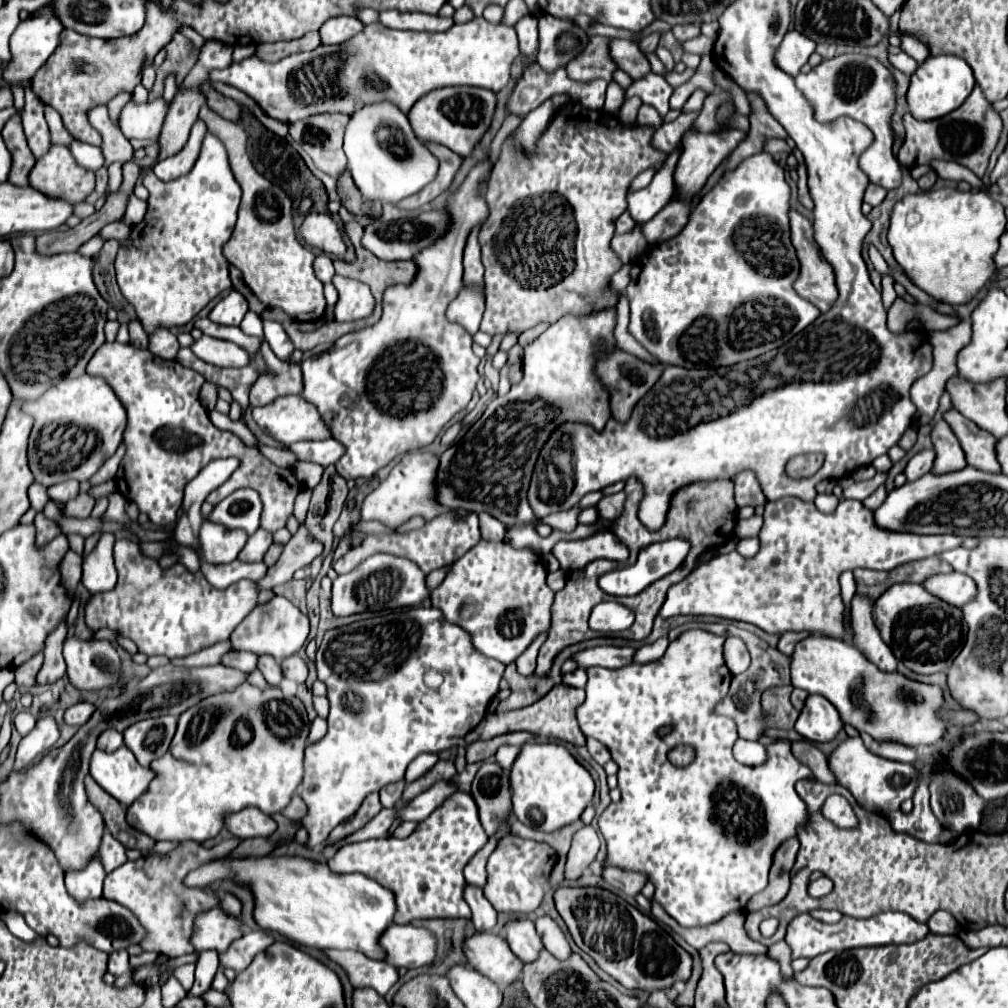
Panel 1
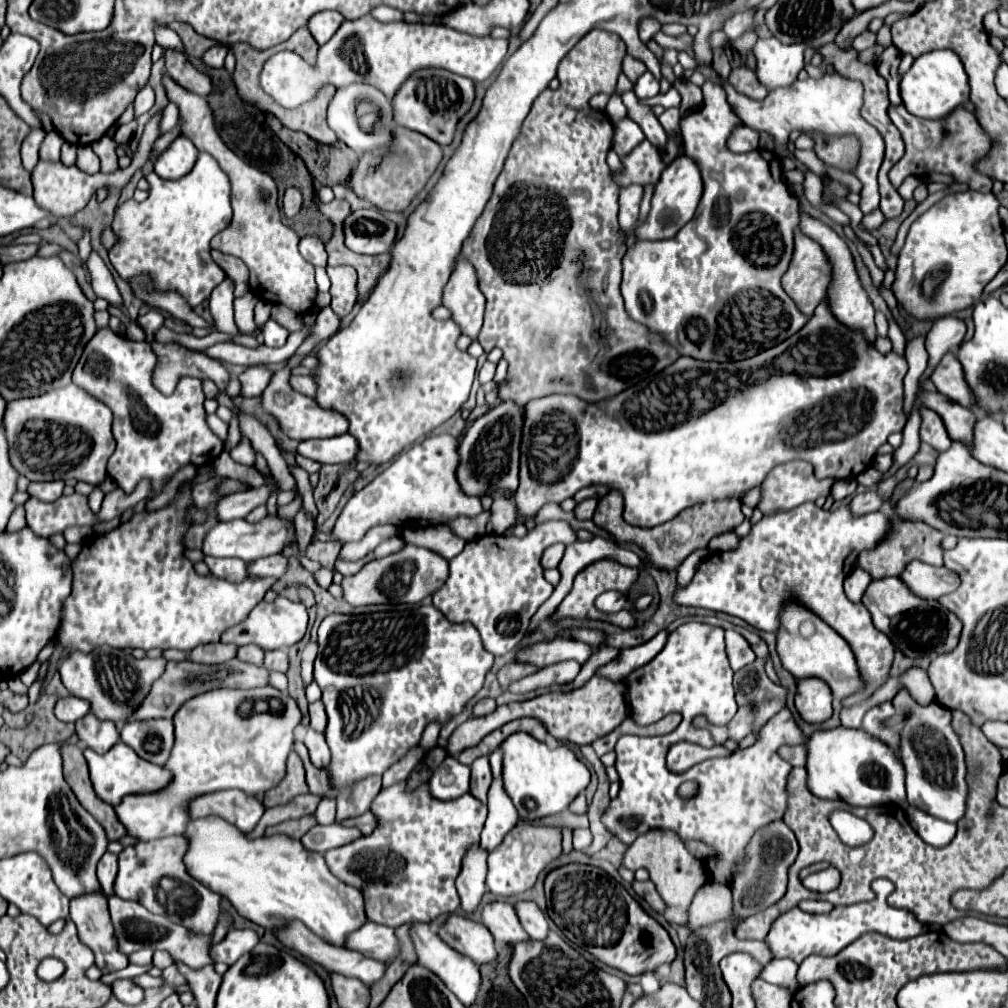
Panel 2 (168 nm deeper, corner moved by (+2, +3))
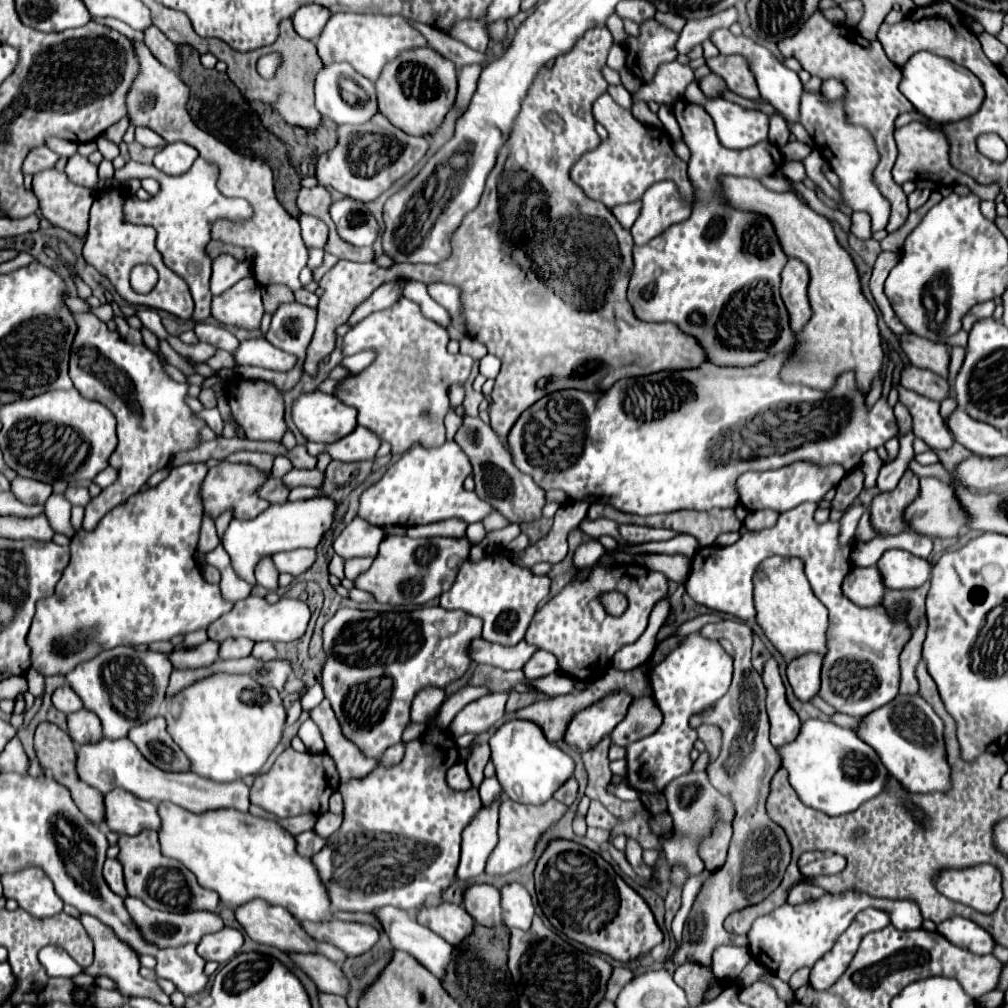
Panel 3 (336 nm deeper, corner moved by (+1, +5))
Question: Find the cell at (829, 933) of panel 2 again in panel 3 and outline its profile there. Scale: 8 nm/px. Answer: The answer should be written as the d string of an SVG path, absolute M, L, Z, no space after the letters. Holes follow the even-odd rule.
M845 892L845 896L833 896L825 894L821 900L811 900L809 904L783 904L775 908L771 914L761 916L755 920L749 936L751 942L751 956L759 964L773 970L783 982L789 982L791 974L803 966L813 966L823 954L827 954L837 938L847 930L847 926L853 922L853 918L865 910L865 908L877 908L883 912L889 912L891 924L897 930L917 930L921 928L923 916L911 900L881 900L871 898L861 892Z

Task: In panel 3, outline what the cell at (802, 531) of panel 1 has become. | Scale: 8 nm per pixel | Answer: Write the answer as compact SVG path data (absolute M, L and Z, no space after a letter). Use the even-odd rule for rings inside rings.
M803 502L793 510L779 516L777 524L759 532L745 532L731 546L699 548L693 556L691 574L685 582L687 594L707 608L733 614L741 620L755 620L757 610L753 602L753 574L759 564L769 556L799 558L805 564L807 580L817 592L817 598L829 610L829 642L827 658L821 669L821 698L837 712L851 716L867 716L873 710L889 704L899 690L899 654L911 632L903 622L903 612L897 620L887 616L881 608L861 608L843 596L843 580L851 570L851 552L855 540L849 544L839 542L839 522L815 522L815 502Z

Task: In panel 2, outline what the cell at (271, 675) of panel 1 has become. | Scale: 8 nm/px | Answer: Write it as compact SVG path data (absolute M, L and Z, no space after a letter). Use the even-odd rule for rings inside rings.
M248 644L248 646L240 646L238 648L238 654L236 654L238 660L242 662L250 662L250 664L256 664L260 666L262 664L262 658L264 658L264 650L256 644Z

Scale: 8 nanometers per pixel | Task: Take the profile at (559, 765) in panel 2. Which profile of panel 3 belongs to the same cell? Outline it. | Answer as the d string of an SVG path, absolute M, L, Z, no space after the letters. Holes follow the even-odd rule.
M513 720L503 724L489 740L491 760L497 768L497 780L505 788L505 794L521 804L541 806L553 798L553 794L573 778L575 762L557 744L545 740L541 728L527 720Z

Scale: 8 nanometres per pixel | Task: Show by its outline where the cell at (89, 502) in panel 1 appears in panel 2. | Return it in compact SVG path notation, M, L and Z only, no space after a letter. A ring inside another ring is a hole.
M76 492L50 504L30 498L26 500L24 510L32 532L44 538L64 532L68 526L92 526L96 522L96 514L88 508L88 498Z

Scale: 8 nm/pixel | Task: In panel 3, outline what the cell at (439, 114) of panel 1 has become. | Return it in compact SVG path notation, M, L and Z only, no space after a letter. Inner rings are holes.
M431 48L405 52L393 64L385 66L381 80L375 82L379 112L385 114L397 128L413 136L429 136L443 124L445 114L457 98L457 68L451 60Z

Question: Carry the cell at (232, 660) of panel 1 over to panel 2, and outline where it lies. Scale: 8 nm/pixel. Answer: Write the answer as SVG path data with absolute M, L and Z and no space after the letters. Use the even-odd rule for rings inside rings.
M204 644L198 646L190 652L188 660L192 662L200 662L200 664L222 664L228 662L236 656L236 646L234 644Z

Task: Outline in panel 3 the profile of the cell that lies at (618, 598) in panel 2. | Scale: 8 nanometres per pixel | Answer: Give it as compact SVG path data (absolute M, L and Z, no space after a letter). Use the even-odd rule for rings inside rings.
M617 564L611 570L595 568L593 572L593 580L577 582L573 578L573 582L561 594L557 594L541 610L537 610L537 616L533 616L533 622L529 624L525 636L529 644L553 652L557 660L561 660L561 672L583 682L597 680L609 668L615 650L619 650L625 644L633 644L645 632L653 606L667 596L667 578L639 564ZM609 590L617 590L629 600L627 612L619 618L609 616L599 604L599 594Z

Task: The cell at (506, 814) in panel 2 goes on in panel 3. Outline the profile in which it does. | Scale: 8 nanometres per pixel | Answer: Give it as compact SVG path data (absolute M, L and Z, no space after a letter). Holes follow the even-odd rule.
M495 776L483 780L479 794L481 794L481 802L483 802L485 806L491 806L491 804L495 804L495 802L503 802L503 798L505 798L505 792L503 792L501 784L495 780Z

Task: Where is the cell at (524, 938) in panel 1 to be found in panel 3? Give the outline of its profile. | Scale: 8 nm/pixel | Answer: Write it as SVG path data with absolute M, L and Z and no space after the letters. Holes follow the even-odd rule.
M475 884L465 892L465 910L475 918L481 926L499 926L503 924L503 908L501 894L497 888L489 884Z

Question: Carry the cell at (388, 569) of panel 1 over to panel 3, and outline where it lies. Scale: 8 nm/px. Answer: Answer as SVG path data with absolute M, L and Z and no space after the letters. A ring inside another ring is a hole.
M385 536L379 546L379 554L377 554L373 566L355 578L355 588L369 592L377 602L425 604L425 602L433 600L435 596L439 596L443 590L451 588L451 584L457 576L457 568L461 566L461 560L465 560L465 556L469 556L469 548L471 548L471 544L467 542L467 538L465 540L449 540L449 538L413 540L409 536Z

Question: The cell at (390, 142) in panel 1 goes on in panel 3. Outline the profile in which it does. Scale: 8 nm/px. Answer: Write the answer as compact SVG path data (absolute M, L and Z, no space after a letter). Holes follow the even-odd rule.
M331 64L317 74L315 102L321 116L333 120L335 124L359 126L369 122L379 112L375 84L361 76L359 72L355 72L349 64ZM341 80L353 80L355 84L359 84L369 94L369 100L363 106L347 104L341 96Z

